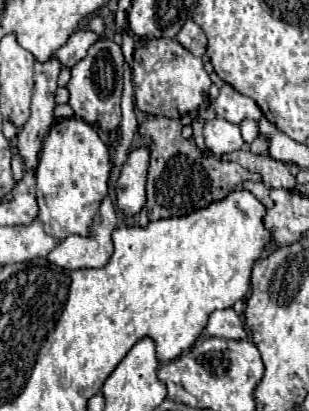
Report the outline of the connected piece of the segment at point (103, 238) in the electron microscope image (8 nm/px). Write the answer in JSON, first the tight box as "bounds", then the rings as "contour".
{"bounds":[48,198,118,270],"contour":[[[106,198],[92,222],[94,236],[90,238],[68,236],[48,254],[48,260],[66,270],[104,268],[114,252],[110,234],[116,228],[116,224],[118,224],[118,218],[116,218],[114,206],[110,198]]]}

